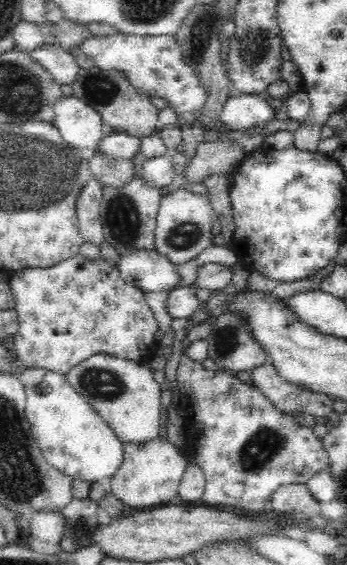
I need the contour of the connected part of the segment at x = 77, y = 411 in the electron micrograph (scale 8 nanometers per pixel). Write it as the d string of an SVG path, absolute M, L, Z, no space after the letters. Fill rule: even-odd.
M24 368L20 380L25 385L26 410L32 435L37 440L41 452L50 466L70 478L98 482L111 477L123 461L123 446L116 433L103 421L103 418L69 385L66 376L45 368Z

